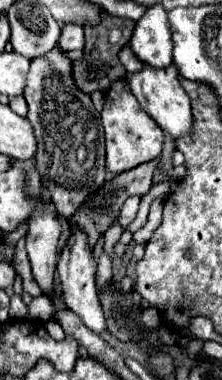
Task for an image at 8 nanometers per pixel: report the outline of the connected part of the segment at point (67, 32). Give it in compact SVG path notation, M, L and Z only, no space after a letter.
M67 24L61 32L61 38L59 38L59 46L69 52L69 50L83 50L83 44L85 44L85 38L83 38L83 28L77 26L77 24Z

